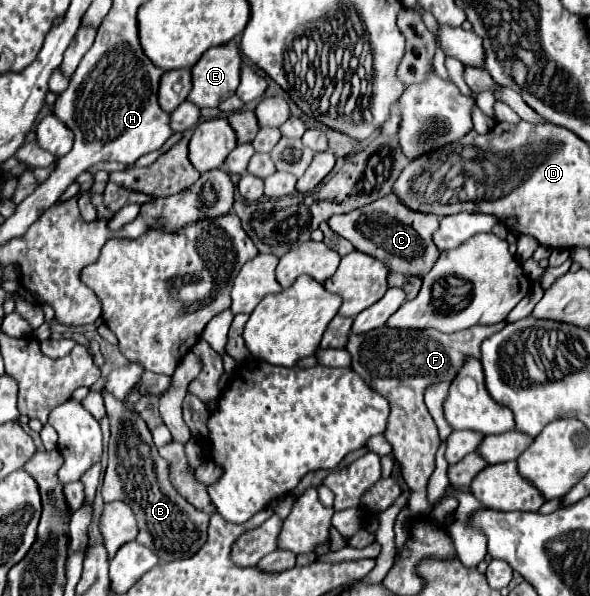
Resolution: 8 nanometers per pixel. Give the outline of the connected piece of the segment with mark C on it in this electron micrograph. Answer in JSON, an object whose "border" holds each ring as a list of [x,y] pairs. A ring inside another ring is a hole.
{"border":[[[393,195],[381,197],[375,203],[349,211],[345,215],[333,215],[331,219],[327,219],[327,223],[337,235],[351,241],[357,251],[389,263],[391,271],[401,271],[403,275],[423,277],[431,271],[439,257],[439,251],[431,241],[433,231],[437,231],[439,227],[439,217],[409,211],[407,207],[401,207],[401,203],[393,199]]]}

